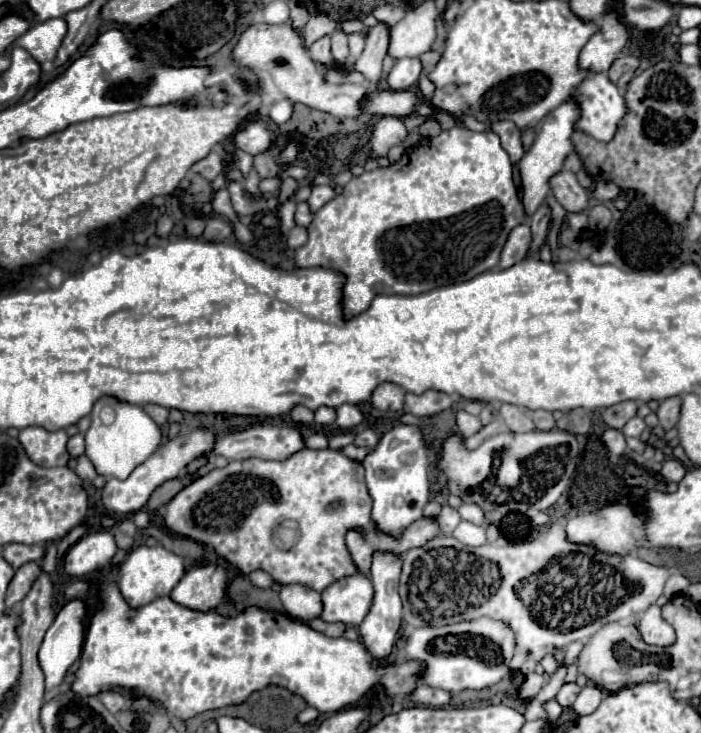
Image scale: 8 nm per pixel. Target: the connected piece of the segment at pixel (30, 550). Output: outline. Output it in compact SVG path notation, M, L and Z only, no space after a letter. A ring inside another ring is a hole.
M11 543L3 549L3 557L13 569L19 569L23 563L29 561L41 561L45 555L41 545L21 545L21 543Z

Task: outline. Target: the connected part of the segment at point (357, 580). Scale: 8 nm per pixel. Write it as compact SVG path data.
M349 575L335 583L331 583L323 593L323 615L321 619L327 623L341 621L345 625L359 627L359 623L365 619L367 611L371 609L373 599L373 587L371 581L361 575Z

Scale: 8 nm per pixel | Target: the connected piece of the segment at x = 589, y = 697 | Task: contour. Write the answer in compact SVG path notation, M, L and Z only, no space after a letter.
M587 685L587 687L581 689L581 693L579 693L579 697L577 697L577 701L573 703L571 709L573 709L579 717L591 715L591 713L599 707L601 699L603 699L603 691L601 691L599 687L595 687L595 685Z

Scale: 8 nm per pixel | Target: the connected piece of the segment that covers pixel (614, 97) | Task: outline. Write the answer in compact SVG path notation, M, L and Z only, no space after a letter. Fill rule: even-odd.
M595 73L583 79L573 93L581 105L581 119L577 129L589 133L597 141L611 141L623 115L627 115L627 101L621 89L609 81L607 75Z

